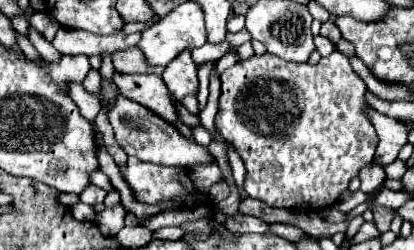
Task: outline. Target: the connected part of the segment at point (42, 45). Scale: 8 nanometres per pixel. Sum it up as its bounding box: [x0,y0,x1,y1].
[28,25,60,63]

